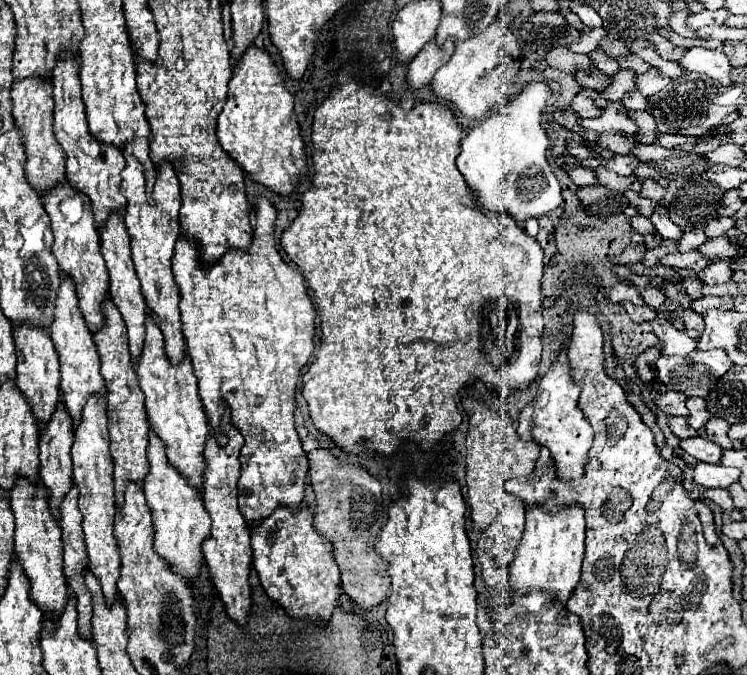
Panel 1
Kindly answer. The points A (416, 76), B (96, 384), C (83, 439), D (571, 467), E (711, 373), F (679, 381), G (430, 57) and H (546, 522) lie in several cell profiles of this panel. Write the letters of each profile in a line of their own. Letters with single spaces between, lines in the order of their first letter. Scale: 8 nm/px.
A G
B
C
D
E F
H

